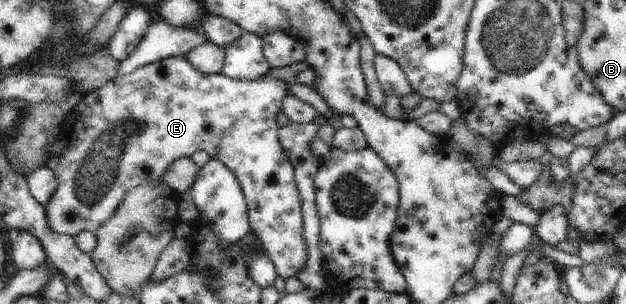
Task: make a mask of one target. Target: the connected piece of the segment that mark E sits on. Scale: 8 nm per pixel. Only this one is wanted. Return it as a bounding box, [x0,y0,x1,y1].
[46,57,307,280]

